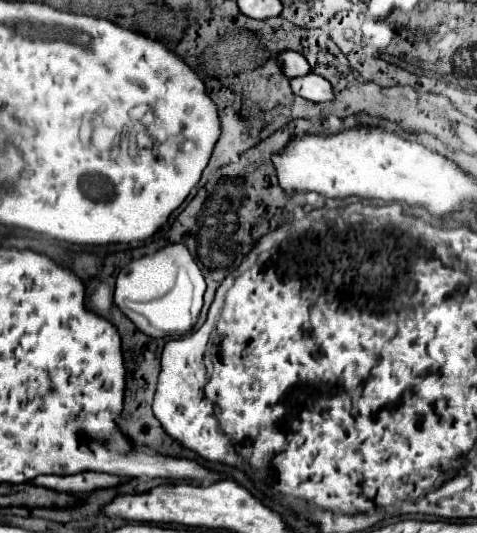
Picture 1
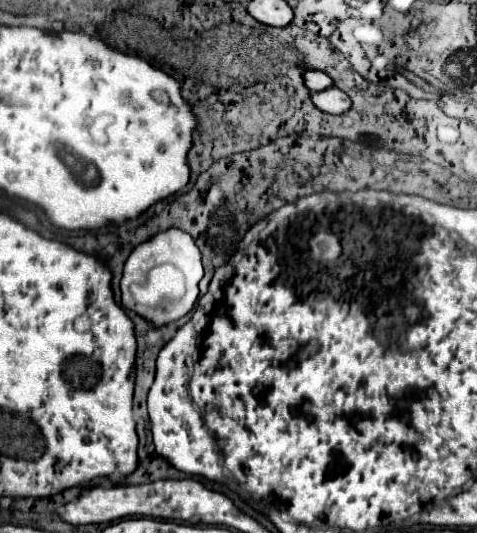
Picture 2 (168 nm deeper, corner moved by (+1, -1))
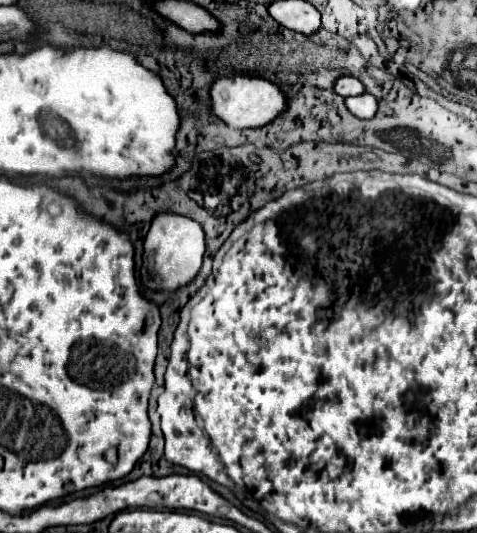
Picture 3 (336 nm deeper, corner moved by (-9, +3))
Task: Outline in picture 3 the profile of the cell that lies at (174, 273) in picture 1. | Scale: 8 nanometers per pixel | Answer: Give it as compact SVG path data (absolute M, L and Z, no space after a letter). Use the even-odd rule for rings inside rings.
M162 213L154 217L152 227L144 239L144 257L140 269L140 281L144 287L154 287L156 291L178 291L178 287L186 287L198 277L202 267L202 259L206 253L206 235L190 217Z

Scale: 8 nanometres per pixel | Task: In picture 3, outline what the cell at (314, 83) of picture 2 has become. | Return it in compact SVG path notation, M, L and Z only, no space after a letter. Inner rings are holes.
M342 75L342 77L338 77L336 83L334 83L334 91L336 91L338 95L342 95L342 97L350 97L350 95L360 95L360 93L364 93L364 85L362 85L358 79L350 77L350 75Z

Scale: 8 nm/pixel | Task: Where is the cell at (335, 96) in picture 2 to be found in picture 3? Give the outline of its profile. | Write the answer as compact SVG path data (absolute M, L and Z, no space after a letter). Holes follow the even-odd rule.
M366 93L366 95L356 95L356 97L350 97L350 99L344 99L348 111L360 119L370 119L376 115L376 109L378 109L378 101Z

